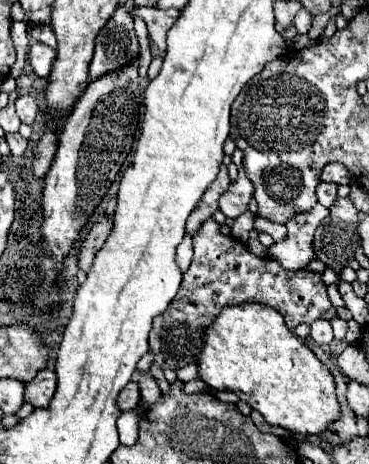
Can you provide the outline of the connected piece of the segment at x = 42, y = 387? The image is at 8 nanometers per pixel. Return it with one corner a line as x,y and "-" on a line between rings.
40,370
38,376
26,384
24,400
36,408
46,408
56,392
56,372
54,370

